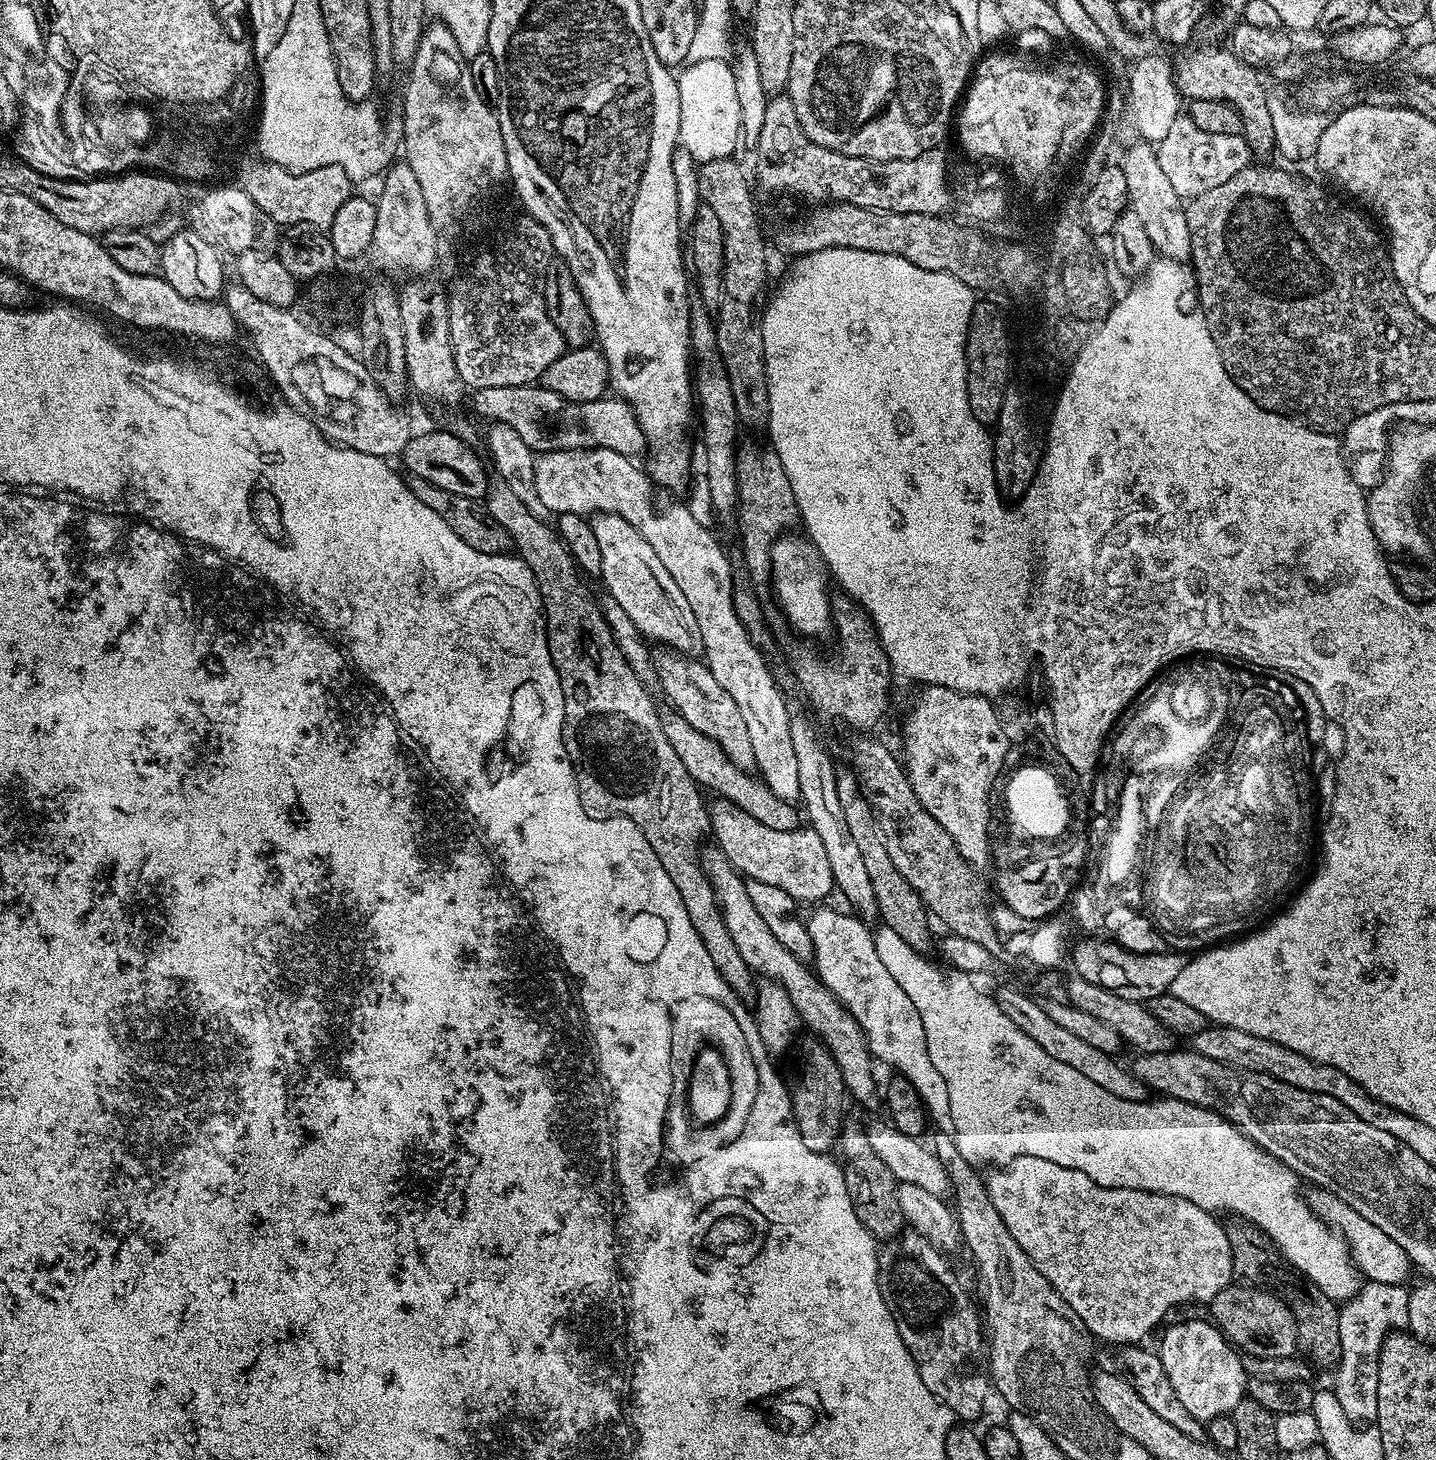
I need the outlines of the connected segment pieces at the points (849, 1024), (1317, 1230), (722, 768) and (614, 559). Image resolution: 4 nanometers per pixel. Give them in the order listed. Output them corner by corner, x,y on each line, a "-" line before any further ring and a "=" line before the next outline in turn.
715,846
708,847
702,852
704,873
714,886
714,894
716,901
720,903
720,913
726,924
726,930
730,930
730,938
734,938
734,946
738,946
742,962
746,962
746,966
751,968
757,977
775,980
777,984
783,986
786,994
790,996
790,1002
794,1002
794,1010
800,1016
801,1025
805,1029
809,1028
812,1031
809,1033
830,1050
844,1079
845,1093
868,1108
874,1107
876,1104
876,1076
872,1073
874,1057
868,1049
864,1032
858,1026
858,1022
845,1010
843,1002
821,982
813,969
805,961
794,958
794,954
790,954
790,950
786,950
786,946
782,946
782,942
774,938
774,933
766,926
766,922
762,922
758,910
754,910
750,894
746,894
745,877
737,872
724,852
=
984,991
980,996
980,1008
972,1004
972,996
968,996
968,1004
964,1008
940,1008
940,1016
936,1020
948,1020
948,1028
928,1028
926,1036
932,1036
932,1052
930,1062
934,1062
934,1070
942,1074
946,1082
946,1090
950,1094
950,1118
954,1118
954,1130
951,1133
952,1141
958,1146
958,1154
966,1158
966,1162
977,1166
992,1164
988,1166
1003,1166
1009,1160
1014,1160
1019,1156
1029,1156
1030,1158
1046,1158
1046,1162
1058,1162
1058,1166
1066,1166
1070,1170
1082,1170
1090,1182
1098,1182
1098,1186
1107,1188
1125,1188
1126,1190
1146,1190
1147,1192
1165,1192
1167,1196
1177,1196
1184,1198
1186,1202
1194,1202
1194,1206
1200,1206
1202,1210
1208,1212
1208,1200
1216,1200
1216,1214
1231,1214
1241,1220
1248,1220
1251,1224
1258,1225
1267,1234
1269,1240
1276,1245
1277,1252
1297,1273
1308,1276
1307,1283
1318,1289
1322,1294
1326,1294
1331,1300
1345,1302
1362,1285
1362,1276
1357,1271
1356,1265
1352,1263
1352,1253
1349,1251
1348,1243
1344,1237
1334,1229
1329,1228
1312,1212
1307,1199
1303,1195
1296,1200
1224,1200
1224,1184
1248,1184
1248,1176
1256,1176
1256,1160
1270,1160
1267,1152
1261,1151
1249,1136
1244,1135
1236,1125
1229,1120
1223,1120
1217,1112
1210,1111
1209,1108
1200,1108
1196,1104
1181,1104
1179,1102
1160,1102
1164,1104
1128,1103
1111,1096
1089,1078
1084,1078
1071,1066
1066,1066
1063,1062
1058,1062
1055,1058
1050,1058
1034,1038
1030,1038
1006,1014
997,1004
988,1004
984,997
988,994
=
669,714
663,717
663,722
664,733
666,738
670,738
670,746
674,746
674,754
682,758
682,766
686,766
690,778
694,778
701,789
708,791
709,788
710,791
716,792
712,794
717,794
750,818
762,822
762,826
770,826
770,830
794,830
801,823
801,813
797,809
796,813
792,809
795,807
789,801
779,800
774,790
768,788
768,785
752,772
743,772
741,768
734,766
734,762
726,758
722,746
698,734
698,730
694,730
694,726
686,722
686,718
=
598,512
591,517
592,529
602,553
602,570
599,579
604,580
603,591
626,610
630,622
648,642
657,640
665,649
678,652
682,656
696,658
703,653
702,630
690,602
686,602
678,582
670,578
670,570
662,566
658,554
642,534
626,518
609,512

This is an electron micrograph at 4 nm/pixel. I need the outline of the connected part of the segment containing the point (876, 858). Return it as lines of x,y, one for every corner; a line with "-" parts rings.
851,770
841,771
836,780
847,829
850,830
855,845
859,847
867,873
870,874
871,885
874,886
879,919
883,926
894,930
894,934
898,934
914,951
927,953
927,948
932,944
932,932
928,929
928,920
930,921
928,909
924,907
922,898
914,890
914,886
910,886
910,882
906,882
906,878
902,878
902,874
898,874
894,862
890,862
890,854
886,854
886,842
882,838
880,829
876,826
876,816
872,813
872,807
868,805
868,801
861,793
860,781
856,779
856,773

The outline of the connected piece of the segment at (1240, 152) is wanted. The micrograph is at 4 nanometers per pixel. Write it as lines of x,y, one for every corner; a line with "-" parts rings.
1187,114
1176,117
1166,136
1155,145
1158,166
1162,168
1166,179
1174,186
1177,194
1183,198
1191,198
1211,190
1221,182
1234,178
1238,170
1249,167
1250,149
1243,135
1208,134
1206,130
1198,130

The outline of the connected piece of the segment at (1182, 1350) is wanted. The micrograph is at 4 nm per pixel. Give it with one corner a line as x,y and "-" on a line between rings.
1207,1319
1182,1322
1181,1325
1169,1323
1166,1328
1158,1353
1182,1405
1186,1406
1194,1418
1203,1422
1231,1414
1245,1399
1250,1383
1250,1376
1244,1373
1245,1361
1241,1353

